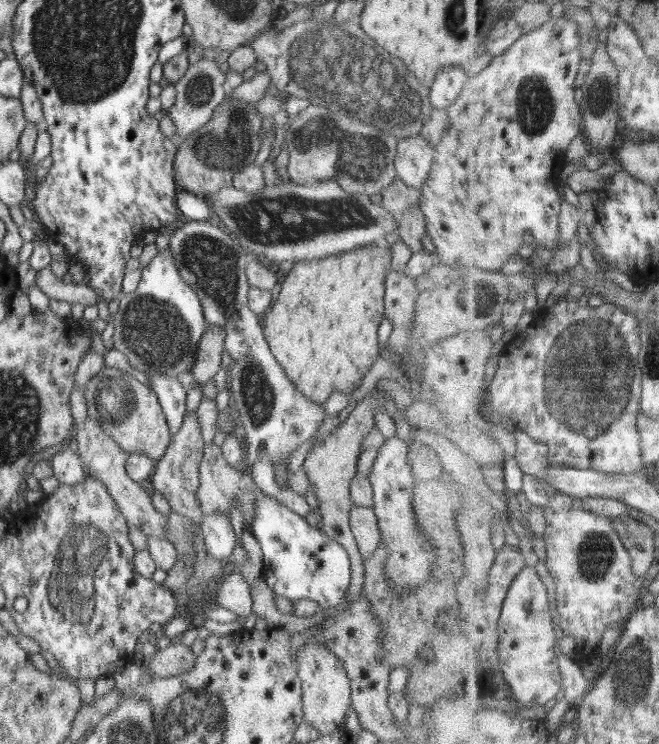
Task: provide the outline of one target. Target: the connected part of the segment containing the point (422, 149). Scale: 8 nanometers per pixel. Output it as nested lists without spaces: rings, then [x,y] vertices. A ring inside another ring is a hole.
[[[420,136],[401,138],[397,144],[394,168],[397,176],[410,186],[423,186],[435,159],[435,147]]]

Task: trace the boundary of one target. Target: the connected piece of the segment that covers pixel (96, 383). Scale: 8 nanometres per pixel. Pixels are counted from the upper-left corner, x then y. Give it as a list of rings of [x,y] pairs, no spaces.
[[[104,366],[87,384],[87,412],[127,454],[141,453],[152,461],[164,457],[171,434],[154,392],[131,375]]]

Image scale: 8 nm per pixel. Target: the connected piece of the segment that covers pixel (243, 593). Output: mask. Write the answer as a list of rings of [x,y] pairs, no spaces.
[[[235,567],[226,574],[216,589],[217,605],[238,616],[247,617],[252,612],[250,585],[242,576],[242,569]]]

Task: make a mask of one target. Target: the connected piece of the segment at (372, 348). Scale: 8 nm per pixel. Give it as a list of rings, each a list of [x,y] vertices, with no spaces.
[[[384,244],[381,246],[372,246],[370,250],[362,248],[358,251],[344,252],[328,255],[321,259],[314,258],[312,260],[294,263],[290,271],[286,272],[285,280],[281,285],[278,298],[276,298],[276,301],[273,302],[274,304],[270,306],[268,312],[264,315],[263,334],[270,348],[270,352],[272,352],[276,362],[280,364],[280,367],[288,375],[288,380],[294,384],[294,390],[298,390],[298,392],[304,394],[308,400],[316,402],[318,406],[323,406],[333,392],[341,392],[348,396],[350,393],[354,392],[354,390],[358,390],[357,386],[360,386],[364,375],[372,368],[377,360],[380,354],[378,327],[385,315],[385,280],[389,268],[391,268],[391,260],[390,247],[388,244]]]

